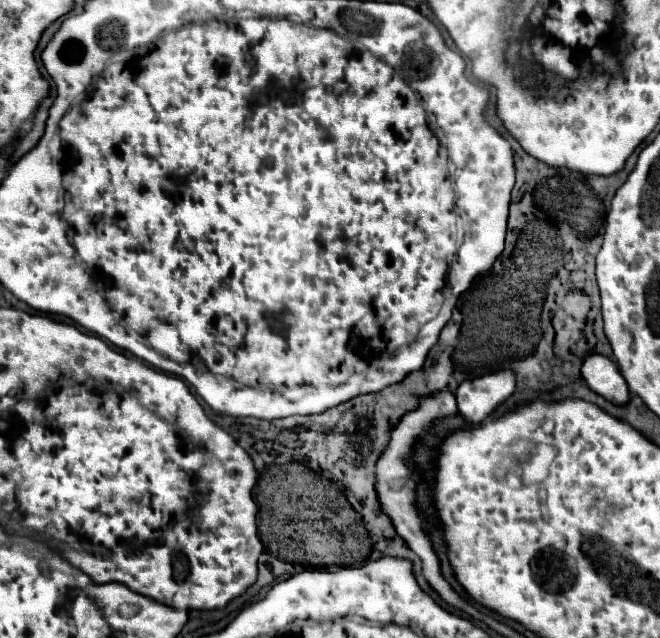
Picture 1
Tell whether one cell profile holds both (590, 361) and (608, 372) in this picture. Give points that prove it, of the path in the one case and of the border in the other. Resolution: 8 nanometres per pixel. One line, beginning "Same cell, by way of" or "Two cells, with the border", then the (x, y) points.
Same cell, by way of (596, 371)

